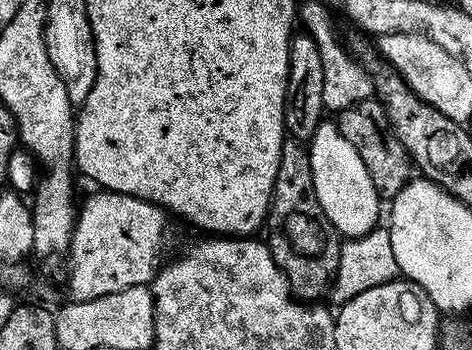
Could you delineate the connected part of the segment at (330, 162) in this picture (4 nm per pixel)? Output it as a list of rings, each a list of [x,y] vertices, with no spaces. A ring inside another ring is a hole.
[[[335,121],[321,122],[318,132],[310,140],[308,146],[310,168],[314,176],[314,192],[318,192],[318,204],[322,204],[322,212],[330,220],[337,234],[345,239],[361,238],[377,229],[380,218],[380,193],[374,188],[374,180],[370,180],[370,172],[366,172],[366,164],[362,164],[362,156],[340,134]]]

